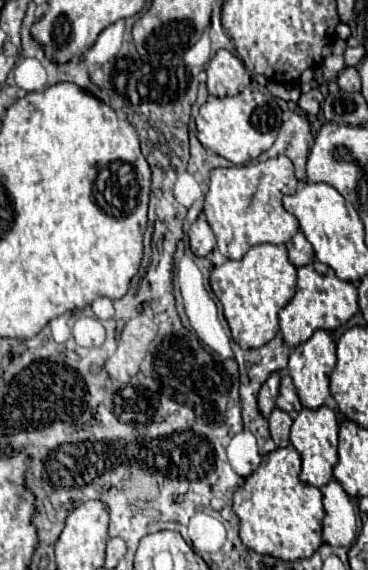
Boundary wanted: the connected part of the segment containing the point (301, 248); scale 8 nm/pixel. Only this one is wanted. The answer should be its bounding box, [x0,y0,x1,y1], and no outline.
[287,231,315,267]

